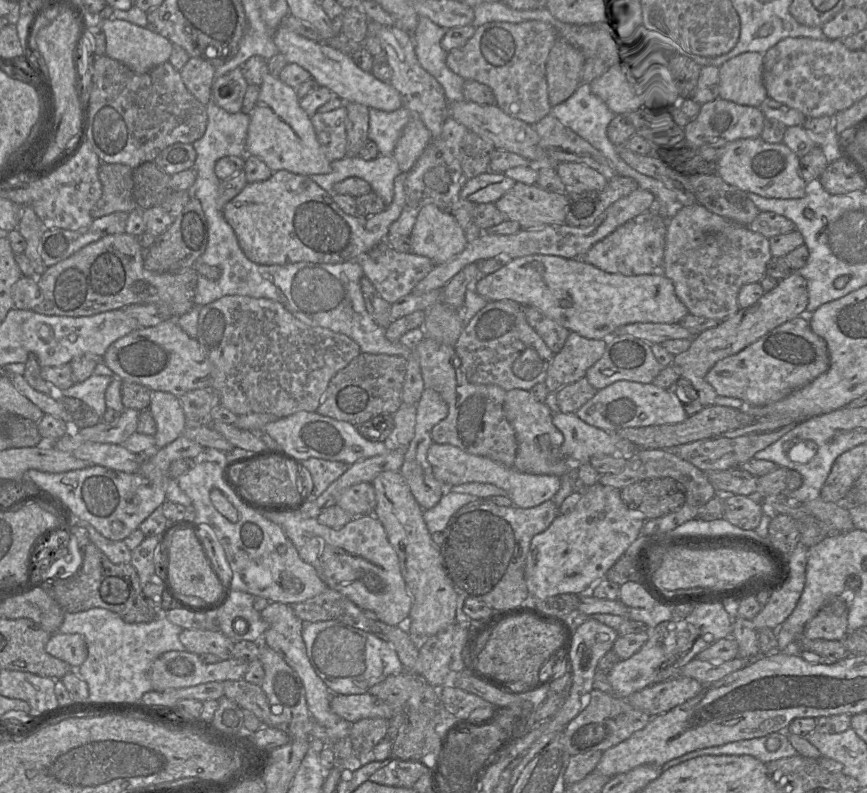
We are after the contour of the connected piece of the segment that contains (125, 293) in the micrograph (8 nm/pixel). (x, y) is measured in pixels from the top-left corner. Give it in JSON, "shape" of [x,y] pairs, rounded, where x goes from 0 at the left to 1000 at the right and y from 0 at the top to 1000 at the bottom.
{"shape":[[[144,293],[123,296],[97,310],[80,325],[53,338],[47,348],[42,348],[46,372],[36,391],[51,397],[97,400],[152,383],[178,382],[193,388],[200,402],[216,395],[225,385],[224,373],[228,353],[225,338],[208,344],[179,344],[170,340],[165,334],[167,315],[159,308],[157,299]]]}

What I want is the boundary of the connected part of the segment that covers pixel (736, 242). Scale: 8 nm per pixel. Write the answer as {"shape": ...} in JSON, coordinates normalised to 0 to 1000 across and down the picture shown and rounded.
{"shape":[[[800,256],[781,260],[770,277],[762,343],[775,354],[781,375],[791,386],[795,396],[832,406],[854,390],[854,363],[859,358],[877,356],[884,347],[884,334],[889,325],[888,308],[884,299],[865,290],[864,284],[851,282]]]}

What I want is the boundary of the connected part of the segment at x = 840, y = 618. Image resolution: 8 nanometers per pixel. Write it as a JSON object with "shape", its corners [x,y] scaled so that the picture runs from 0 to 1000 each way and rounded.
{"shape":[[[963,755],[949,765],[930,788],[926,803],[935,807],[971,808],[978,799],[976,764]]]}

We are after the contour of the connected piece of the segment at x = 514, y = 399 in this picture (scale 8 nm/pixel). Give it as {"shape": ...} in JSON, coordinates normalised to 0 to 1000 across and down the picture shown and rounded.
{"shape":[[[591,491],[584,493],[581,522],[595,547],[596,569],[592,589],[603,596],[640,599],[648,602],[661,585],[647,571],[649,547],[638,536],[638,521],[627,508],[619,506],[610,493]]]}

